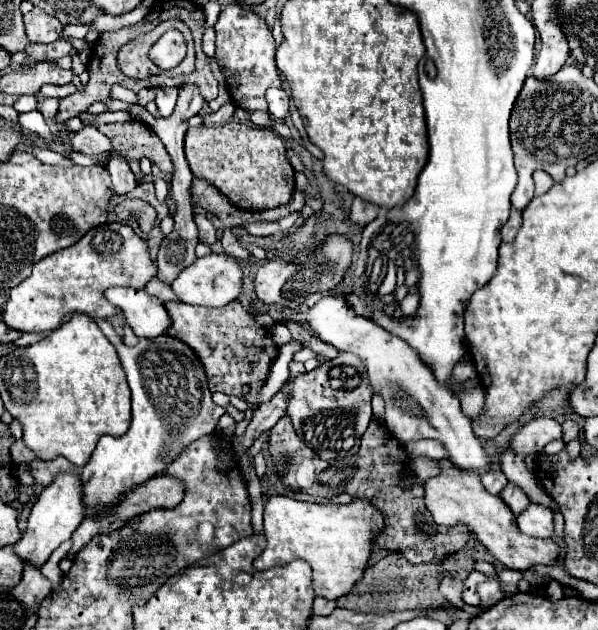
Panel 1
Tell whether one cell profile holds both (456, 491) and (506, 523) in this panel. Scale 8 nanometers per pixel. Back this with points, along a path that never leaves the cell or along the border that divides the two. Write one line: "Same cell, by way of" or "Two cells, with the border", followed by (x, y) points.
Same cell, by way of (482, 500)

